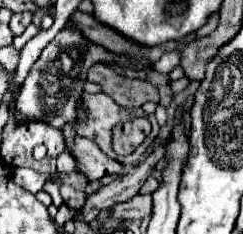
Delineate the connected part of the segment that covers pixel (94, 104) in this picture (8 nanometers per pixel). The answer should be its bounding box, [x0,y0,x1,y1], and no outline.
[78,93,160,165]

